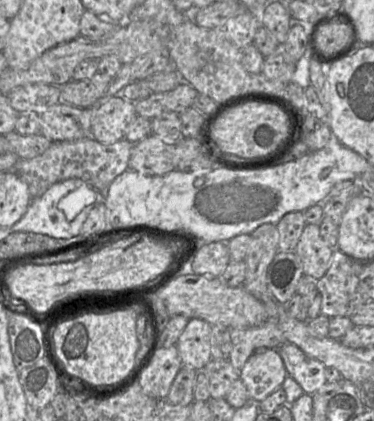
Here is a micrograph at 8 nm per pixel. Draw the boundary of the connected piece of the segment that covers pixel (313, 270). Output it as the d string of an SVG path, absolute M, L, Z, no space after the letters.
M307 224L295 249L303 274L316 280L323 277L329 269L334 249L322 238L319 225Z

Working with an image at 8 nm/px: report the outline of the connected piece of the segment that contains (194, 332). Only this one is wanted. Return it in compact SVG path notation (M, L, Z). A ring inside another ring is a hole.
M190 318L180 335L176 347L182 365L188 365L197 371L203 370L211 360L212 325L200 318Z

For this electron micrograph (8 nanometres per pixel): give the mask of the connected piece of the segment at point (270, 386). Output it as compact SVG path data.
M276 348L256 350L239 371L250 400L256 403L282 387L287 376L283 359Z

